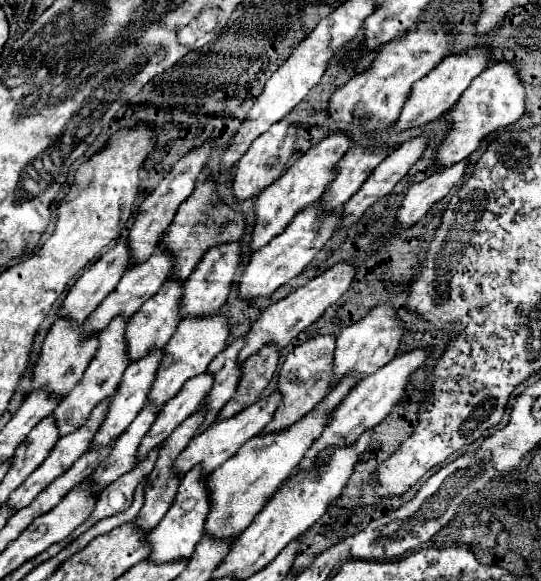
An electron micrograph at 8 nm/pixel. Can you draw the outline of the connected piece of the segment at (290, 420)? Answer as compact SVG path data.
M318 335L318 337L312 337L308 339L306 343L298 345L292 353L288 353L286 361L282 363L282 369L280 369L280 379L278 379L278 393L282 395L282 403L280 403L280 409L276 409L272 421L268 423L268 427L264 429L264 433L260 435L266 435L266 433L280 433L284 429L288 429L290 425L294 425L296 421L300 421L306 413L310 413L328 393L328 385L330 385L330 377L332 377L332 357L334 357L334 347L336 347L336 337L332 335Z

